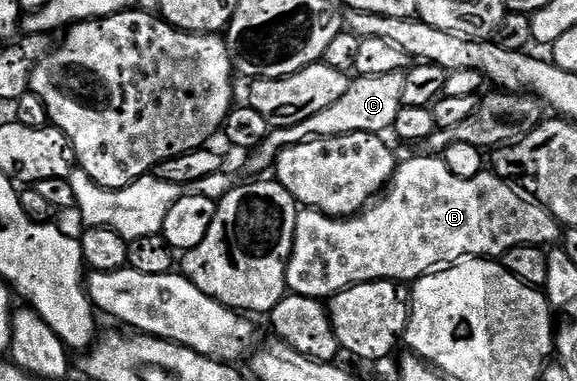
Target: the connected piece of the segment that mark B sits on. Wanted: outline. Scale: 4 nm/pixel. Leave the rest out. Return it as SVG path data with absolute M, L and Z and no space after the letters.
M423 154L407 163L399 162L385 194L357 217L335 217L325 215L323 211L299 210L294 248L286 266L286 285L293 294L326 301L357 283L377 279L413 281L462 259L501 257L513 247L542 247L546 243L559 242L559 222L525 190L517 191L511 180L501 179L493 173L483 173L471 179L456 177L456 173L448 169L445 158Z

